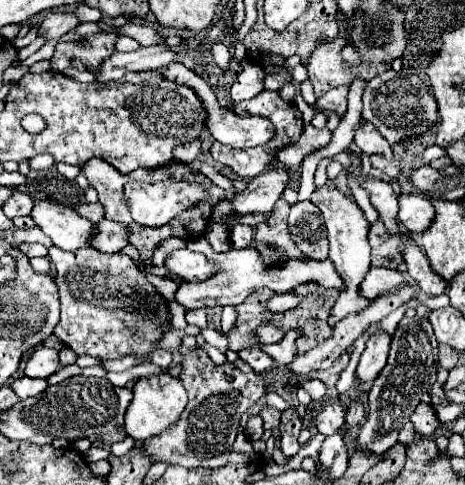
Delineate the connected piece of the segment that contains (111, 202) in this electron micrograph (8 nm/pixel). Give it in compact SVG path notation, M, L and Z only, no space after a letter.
M91 158L89 162L85 162L81 172L89 180L89 184L99 192L99 202L107 210L105 218L117 222L121 220L127 226L131 226L131 214L123 198L123 186L127 184L129 178L117 174L117 170L113 170L113 166L109 166L109 162L101 158Z

